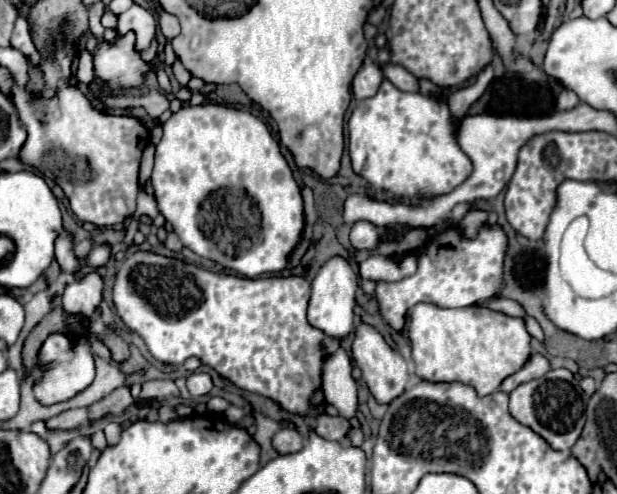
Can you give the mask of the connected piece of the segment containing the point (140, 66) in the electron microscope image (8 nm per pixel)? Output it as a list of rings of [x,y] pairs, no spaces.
[[[135,33],[117,35],[113,43],[101,39],[97,41],[93,55],[93,73],[99,83],[113,91],[123,93],[125,89],[139,87],[147,73],[155,71],[161,65],[161,57],[157,55],[153,63],[143,61],[143,53],[135,49]]]

